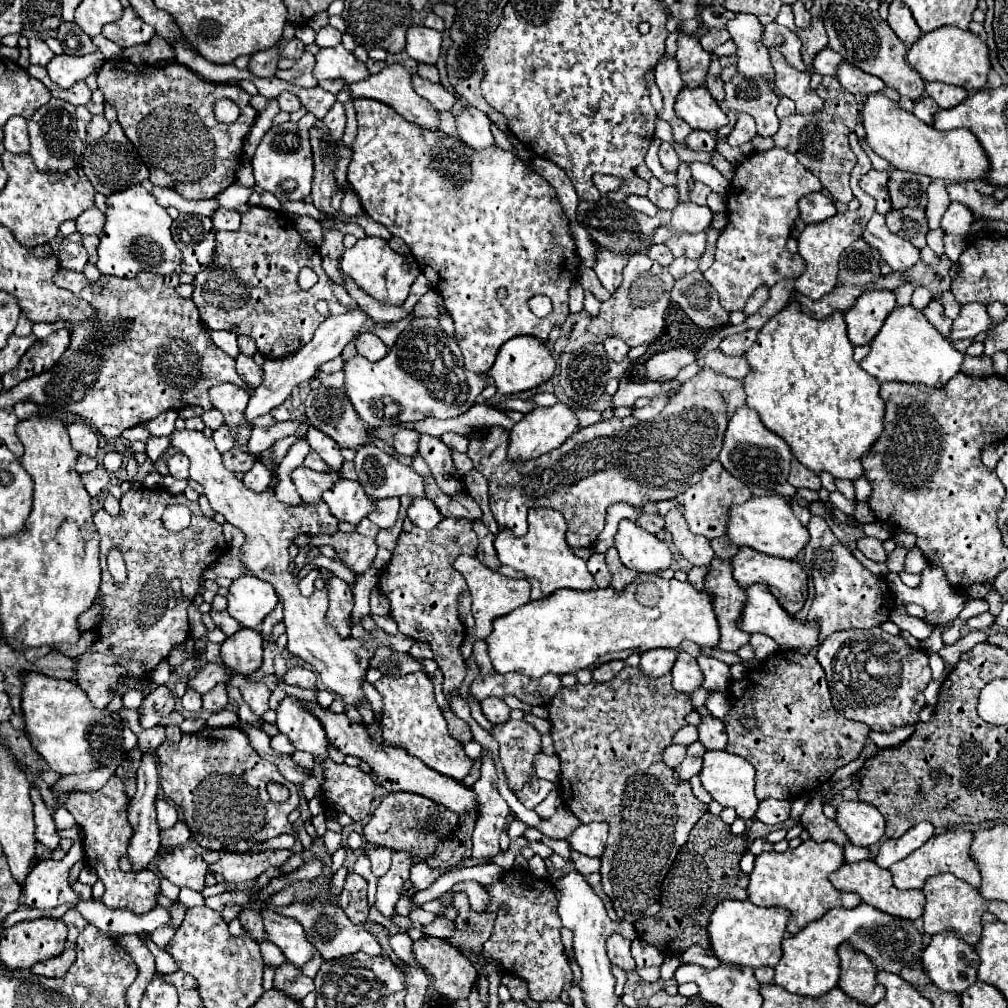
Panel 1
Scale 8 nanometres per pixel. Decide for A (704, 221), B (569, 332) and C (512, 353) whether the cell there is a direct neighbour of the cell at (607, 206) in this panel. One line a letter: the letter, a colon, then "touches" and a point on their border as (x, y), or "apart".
A: touches (661, 228)
B: touches (639, 252)
C: apart

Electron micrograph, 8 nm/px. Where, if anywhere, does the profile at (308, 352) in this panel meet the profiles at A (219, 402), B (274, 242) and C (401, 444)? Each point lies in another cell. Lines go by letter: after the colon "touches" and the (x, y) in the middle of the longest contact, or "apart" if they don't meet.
A: touches (245, 410)
B: touches (300, 346)
C: apart

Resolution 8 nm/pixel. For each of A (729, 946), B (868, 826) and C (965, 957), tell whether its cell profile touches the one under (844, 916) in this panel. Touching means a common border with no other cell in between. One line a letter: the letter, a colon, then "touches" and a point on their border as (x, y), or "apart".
A: touches (781, 954)
B: apart
C: touches (924, 949)

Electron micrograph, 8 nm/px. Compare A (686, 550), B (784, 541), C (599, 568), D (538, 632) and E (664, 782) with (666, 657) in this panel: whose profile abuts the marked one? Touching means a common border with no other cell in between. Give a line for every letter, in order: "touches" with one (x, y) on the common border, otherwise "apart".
A: apart
B: apart
C: apart
D: touches (658, 648)
E: touches (651, 677)

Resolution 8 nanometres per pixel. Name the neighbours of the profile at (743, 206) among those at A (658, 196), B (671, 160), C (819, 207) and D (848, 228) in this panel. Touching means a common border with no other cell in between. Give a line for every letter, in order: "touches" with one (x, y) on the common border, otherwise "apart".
A: apart
B: apart
C: touches (802, 197)
D: touches (804, 265)

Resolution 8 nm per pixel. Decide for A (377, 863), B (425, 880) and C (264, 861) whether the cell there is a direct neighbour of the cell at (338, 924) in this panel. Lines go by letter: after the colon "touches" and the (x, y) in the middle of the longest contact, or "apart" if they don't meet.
A: apart
B: apart
C: apart

